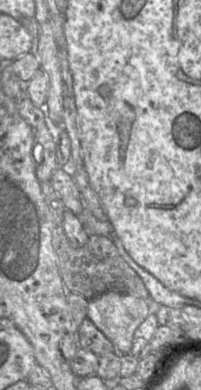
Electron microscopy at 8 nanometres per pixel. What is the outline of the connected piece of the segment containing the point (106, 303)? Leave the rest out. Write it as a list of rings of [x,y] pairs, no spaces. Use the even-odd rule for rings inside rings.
[[[107,291],[89,300],[87,318],[111,341],[119,354],[129,354],[137,327],[153,312],[152,301],[119,292]]]

